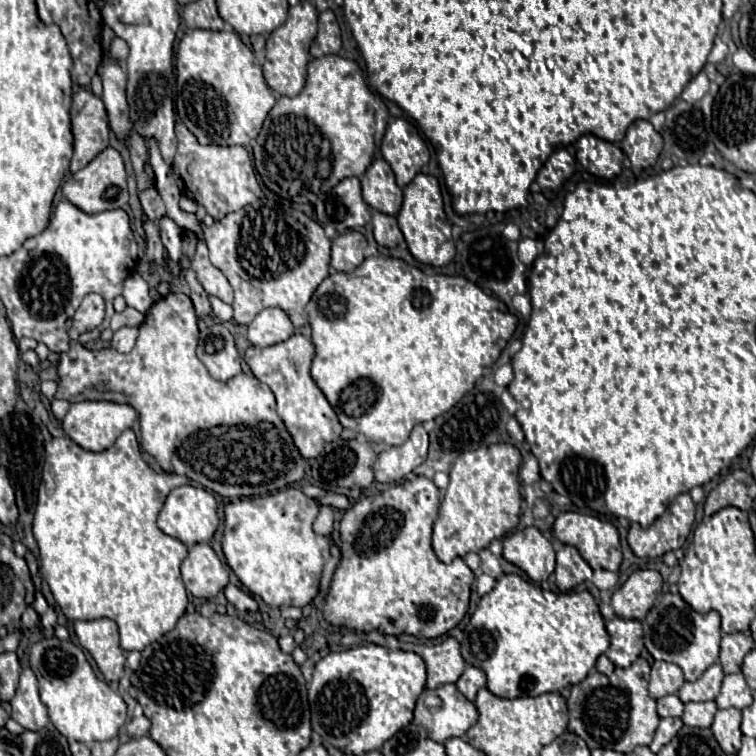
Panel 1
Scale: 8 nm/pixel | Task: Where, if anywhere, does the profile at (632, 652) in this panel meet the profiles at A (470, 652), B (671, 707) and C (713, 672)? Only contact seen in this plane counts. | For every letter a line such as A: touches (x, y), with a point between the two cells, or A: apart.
A: touches (608, 636)
B: apart
C: apart

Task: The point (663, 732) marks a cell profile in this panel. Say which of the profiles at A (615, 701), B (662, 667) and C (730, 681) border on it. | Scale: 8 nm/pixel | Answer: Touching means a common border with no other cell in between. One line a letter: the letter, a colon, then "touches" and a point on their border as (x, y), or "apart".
A: touches (654, 731)
B: apart
C: apart

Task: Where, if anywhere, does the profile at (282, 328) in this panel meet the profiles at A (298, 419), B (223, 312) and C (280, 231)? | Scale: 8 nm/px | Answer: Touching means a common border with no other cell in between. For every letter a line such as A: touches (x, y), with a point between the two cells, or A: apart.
A: touches (272, 344)
B: apart
C: touches (281, 309)

